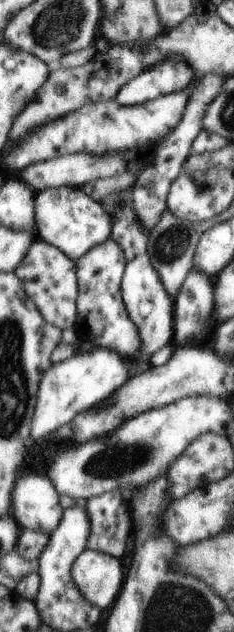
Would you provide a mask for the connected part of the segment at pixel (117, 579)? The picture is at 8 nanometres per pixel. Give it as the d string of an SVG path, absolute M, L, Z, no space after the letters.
M88 548L76 559L73 577L90 604L98 604L98 608L110 606L122 584L118 560Z

